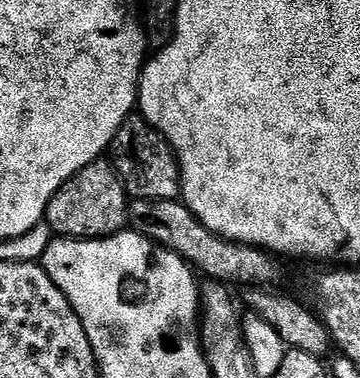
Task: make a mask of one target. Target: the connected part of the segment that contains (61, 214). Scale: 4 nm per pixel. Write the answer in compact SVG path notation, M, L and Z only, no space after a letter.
M99 159L85 165L58 188L48 203L44 221L50 226L51 234L59 237L99 241L102 237L115 237L127 228L130 203L126 185L113 164L109 160Z

